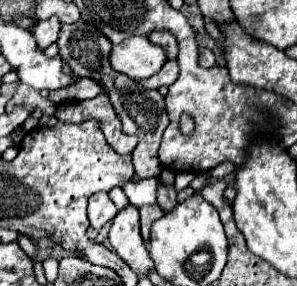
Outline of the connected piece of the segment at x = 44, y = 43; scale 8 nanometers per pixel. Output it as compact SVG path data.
M51 17L51 19L47 19L47 21L39 21L39 23L35 25L33 37L35 37L35 41L37 41L39 51L47 49L51 43L57 41L59 27L61 27L61 23L59 23L59 19L55 19L55 17Z

